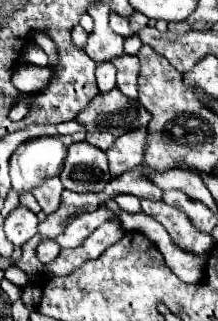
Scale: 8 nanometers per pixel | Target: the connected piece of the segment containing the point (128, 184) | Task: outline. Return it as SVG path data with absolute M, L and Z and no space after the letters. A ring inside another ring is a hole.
M141 168L127 170L119 178L113 178L107 184L107 200L111 200L115 194L133 194L137 198L151 198L151 200L161 200L163 196L163 192L143 176Z

